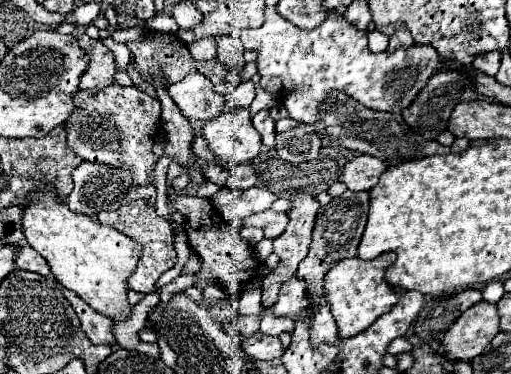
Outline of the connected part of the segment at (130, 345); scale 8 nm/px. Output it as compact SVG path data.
M156 291L148 293L142 297L140 303L132 305L128 317L124 317L122 321L114 321L112 329L114 329L114 339L116 339L118 347L130 349L130 351L140 351L148 357L160 357L160 349L156 343L144 343L138 337L138 331L146 325L150 307L154 307L158 303L158 299L160 299L160 295Z

